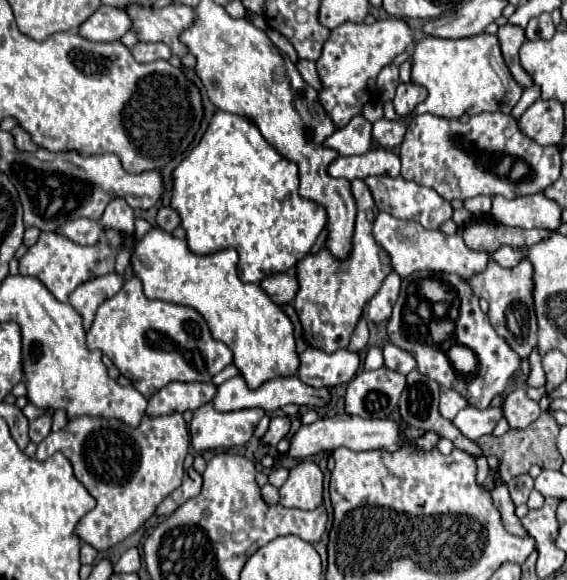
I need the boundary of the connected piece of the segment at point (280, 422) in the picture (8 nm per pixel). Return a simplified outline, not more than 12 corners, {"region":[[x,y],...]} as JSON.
{"region":[[287,415],[271,419],[263,443],[275,447],[291,431]]}

